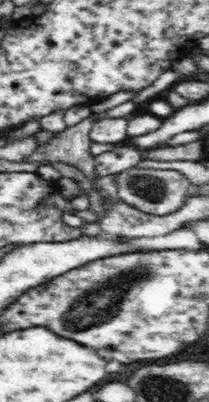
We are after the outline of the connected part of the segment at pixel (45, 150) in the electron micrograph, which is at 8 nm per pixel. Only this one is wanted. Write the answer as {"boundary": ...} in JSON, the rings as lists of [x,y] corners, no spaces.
{"boundary":[[[85,118],[79,123],[67,127],[64,131],[53,135],[44,144],[37,145],[36,149],[23,162],[38,162],[50,164],[62,162],[75,167],[82,172],[95,186],[100,175],[95,173],[94,156],[90,153],[89,145],[92,119]]]}

